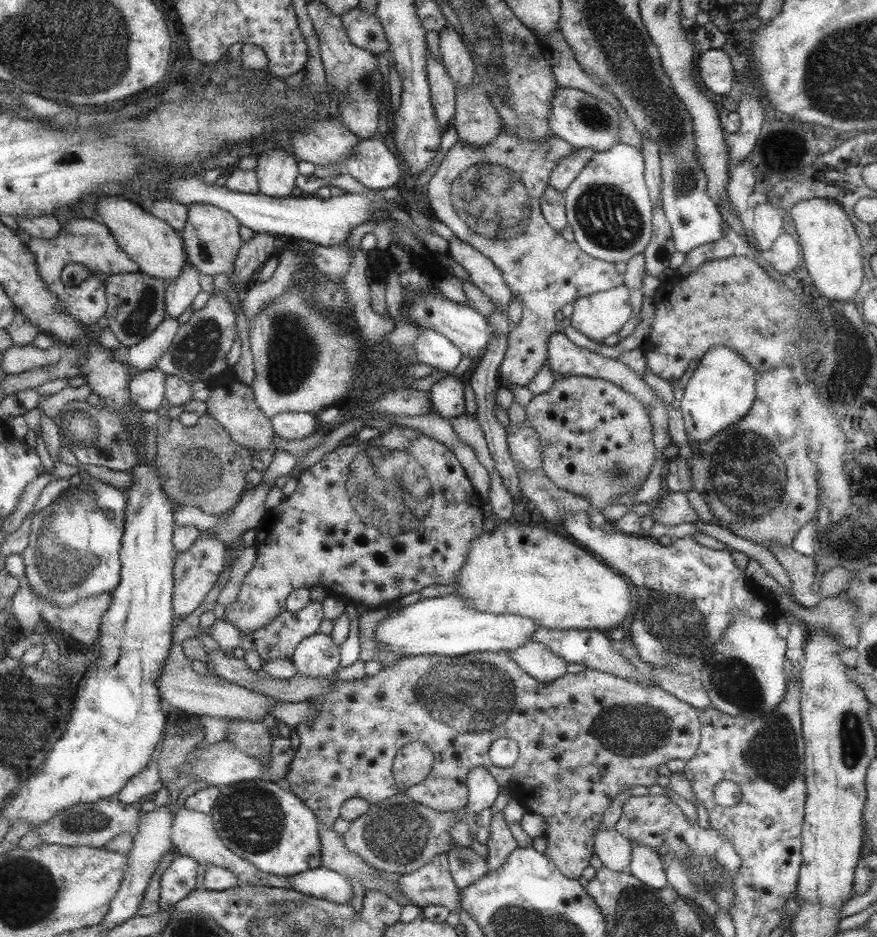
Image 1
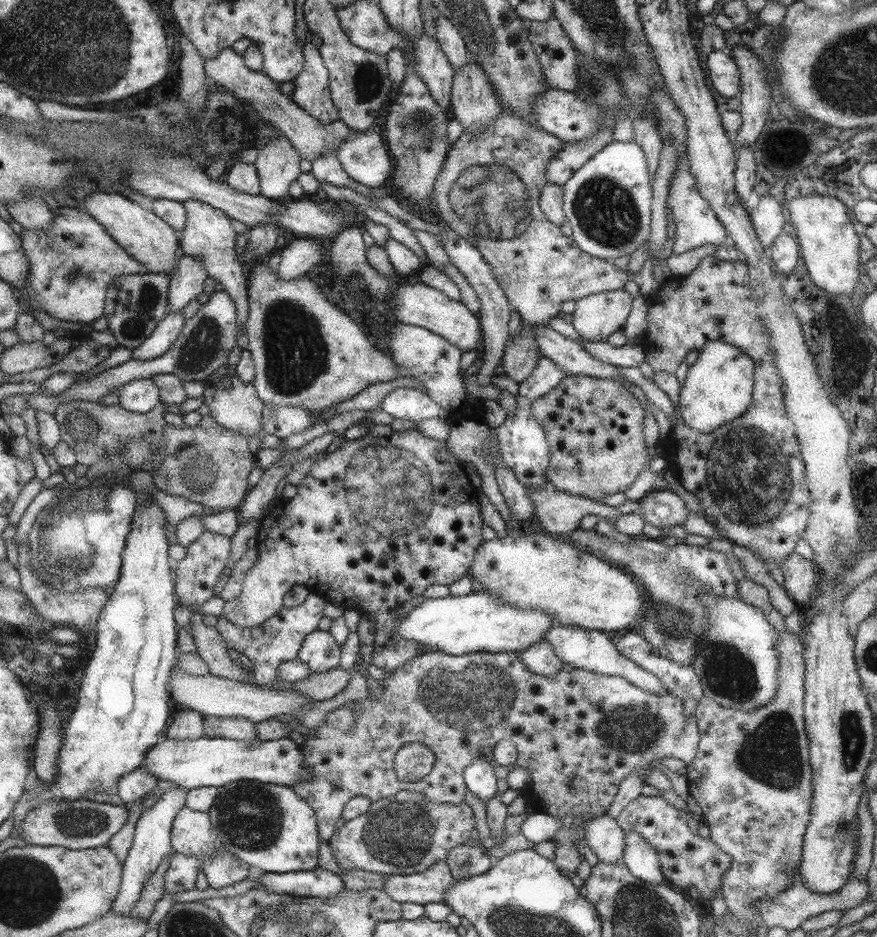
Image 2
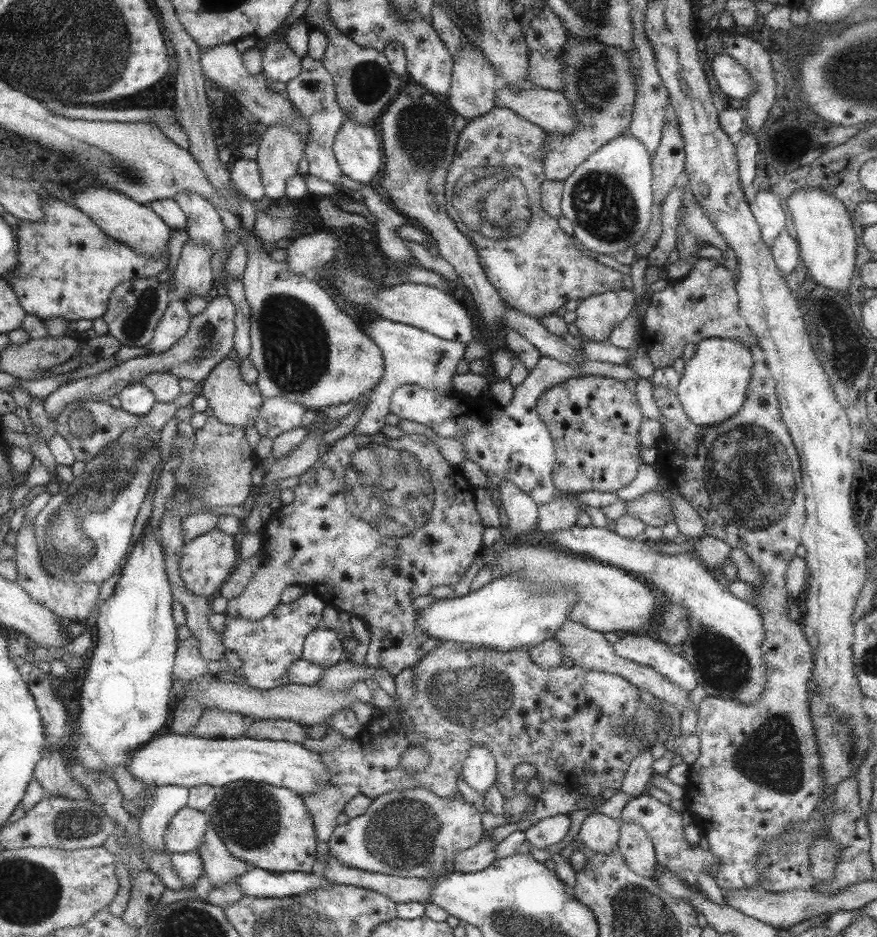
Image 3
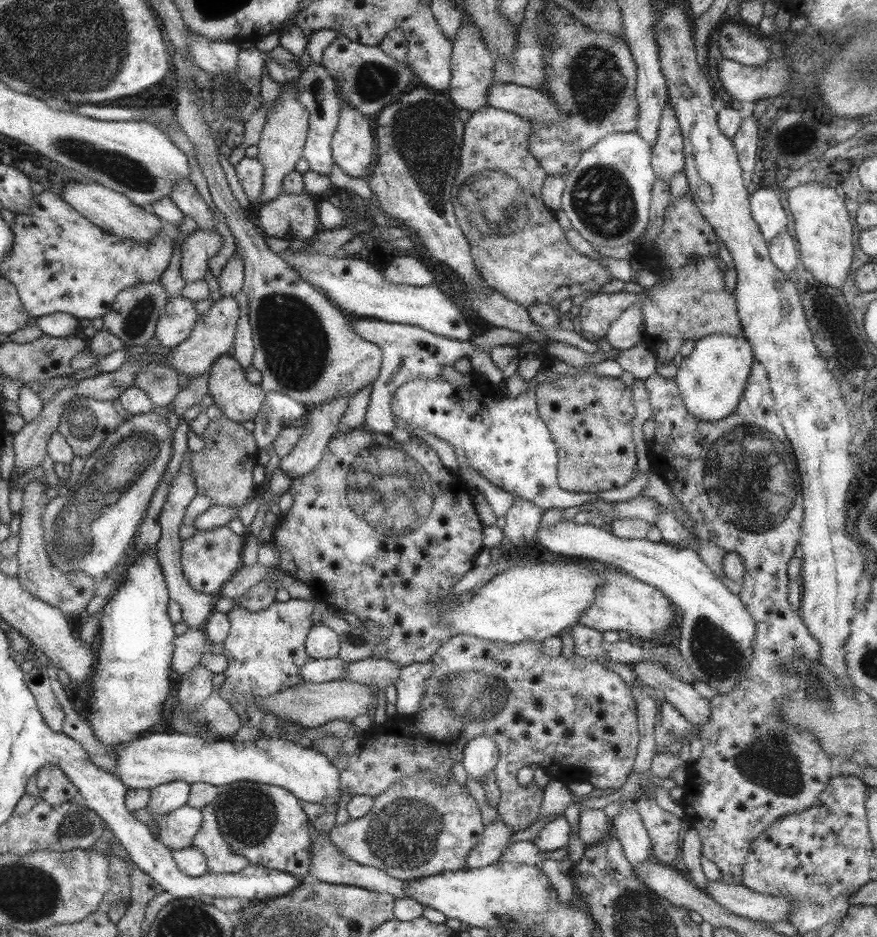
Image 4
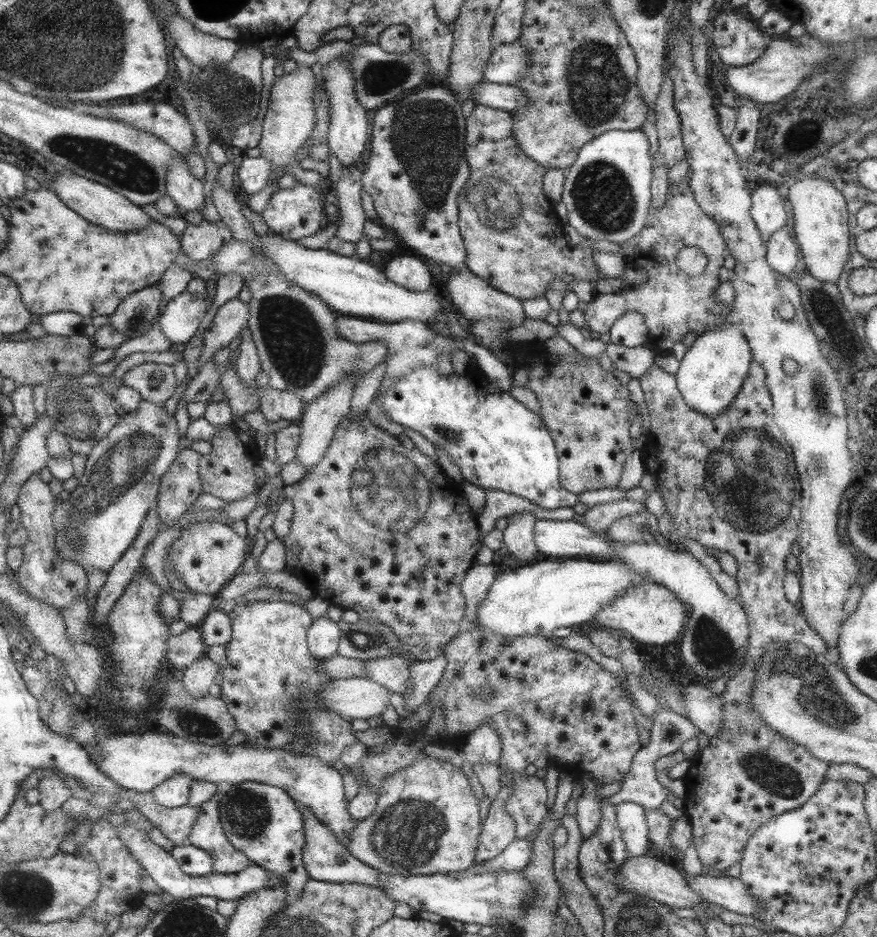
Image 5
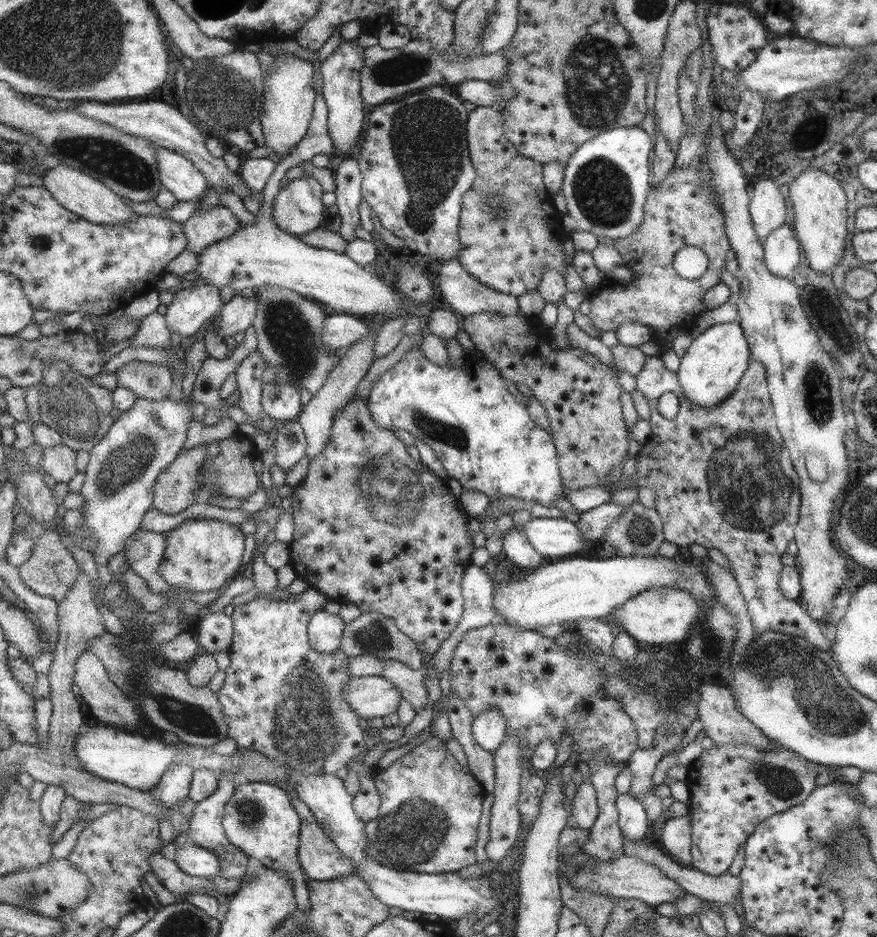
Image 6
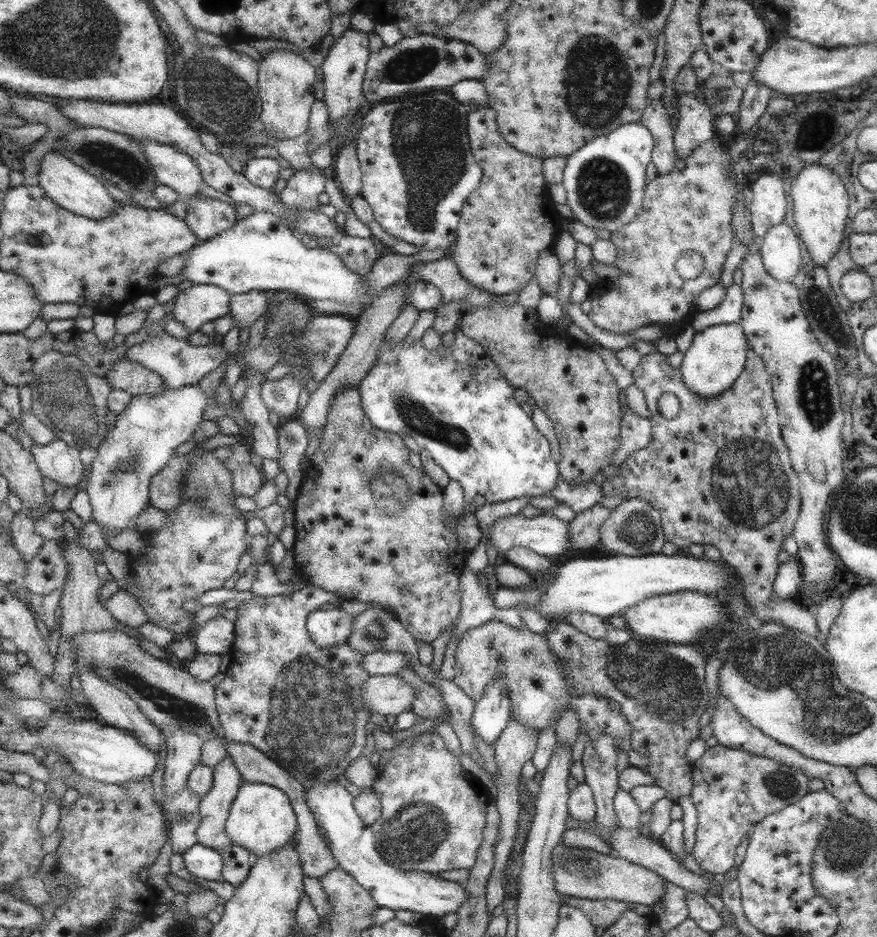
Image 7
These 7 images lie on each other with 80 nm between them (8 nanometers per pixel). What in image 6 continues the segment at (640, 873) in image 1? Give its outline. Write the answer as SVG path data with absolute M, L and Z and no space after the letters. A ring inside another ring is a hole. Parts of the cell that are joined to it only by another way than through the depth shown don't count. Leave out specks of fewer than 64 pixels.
M627 793L616 797L616 810L619 814L621 833L632 843L638 843L650 836L649 827L645 822L645 812L642 804Z

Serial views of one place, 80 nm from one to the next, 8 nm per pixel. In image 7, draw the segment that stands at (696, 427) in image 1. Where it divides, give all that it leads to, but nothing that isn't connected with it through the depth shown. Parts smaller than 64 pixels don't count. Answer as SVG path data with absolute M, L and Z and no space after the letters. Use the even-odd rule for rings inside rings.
M739 323L716 324L697 331L679 366L684 384L701 398L716 397L739 378L748 352L747 338Z

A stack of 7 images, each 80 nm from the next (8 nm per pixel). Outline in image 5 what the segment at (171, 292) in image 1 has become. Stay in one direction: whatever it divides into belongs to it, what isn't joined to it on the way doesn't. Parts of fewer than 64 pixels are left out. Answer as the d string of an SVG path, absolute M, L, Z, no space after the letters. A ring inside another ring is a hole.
M204 220L200 224L187 224L181 244L189 262L194 264L189 272L195 273L201 266L201 260L212 259L217 250L221 250L223 246L234 241L233 232L223 221L209 222L209 220Z

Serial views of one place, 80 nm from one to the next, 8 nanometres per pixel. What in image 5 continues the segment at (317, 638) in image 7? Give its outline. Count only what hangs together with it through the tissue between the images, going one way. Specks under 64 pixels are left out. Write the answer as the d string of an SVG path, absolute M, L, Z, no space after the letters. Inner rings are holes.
M327 615L320 616L309 627L309 648L319 659L335 656L340 649L341 627Z

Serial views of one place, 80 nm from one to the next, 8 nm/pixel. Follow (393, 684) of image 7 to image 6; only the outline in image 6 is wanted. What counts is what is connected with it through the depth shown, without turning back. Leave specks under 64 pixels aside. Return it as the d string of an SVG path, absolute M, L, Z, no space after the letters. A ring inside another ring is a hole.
M383 676L353 677L343 691L345 702L364 719L396 714L404 698Z

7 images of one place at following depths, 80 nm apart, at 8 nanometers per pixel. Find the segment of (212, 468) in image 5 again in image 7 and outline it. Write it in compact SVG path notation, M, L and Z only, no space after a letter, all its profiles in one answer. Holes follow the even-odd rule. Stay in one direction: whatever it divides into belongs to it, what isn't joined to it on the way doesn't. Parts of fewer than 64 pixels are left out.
M234 444L229 448L231 448L232 454L224 463L233 473L233 488L238 496L255 496L266 482L262 468L257 468L255 464L251 463L250 452L252 450L247 445Z

